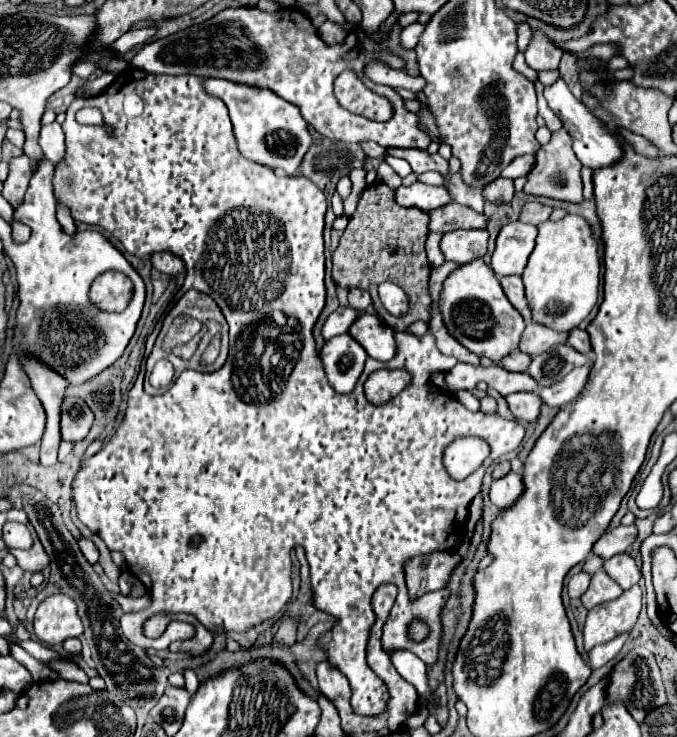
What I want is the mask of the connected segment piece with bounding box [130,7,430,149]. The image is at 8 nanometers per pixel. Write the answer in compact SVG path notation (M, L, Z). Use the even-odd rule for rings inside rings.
M228 7L200 25L192 25L184 31L144 45L130 63L148 73L216 77L234 83L254 85L260 89L270 89L288 103L298 105L304 119L328 139L348 143L374 141L386 149L426 149L430 145L430 135L418 127L418 117L406 109L404 99L396 93L396 89L374 83L364 74L364 67L370 61L380 61L390 69L398 71L406 67L406 61L400 55L388 51L388 47L384 45L388 41L390 29L398 23L398 17L398 11L392 11L390 17L376 31L368 33L360 25L356 25L348 31L342 43L326 45L320 39L312 21L296 7L278 9L274 13L266 13L258 7ZM344 69L358 71L360 79L370 89L376 89L376 93L386 95L392 105L396 105L396 115L390 121L378 123L346 111L334 95L334 79Z

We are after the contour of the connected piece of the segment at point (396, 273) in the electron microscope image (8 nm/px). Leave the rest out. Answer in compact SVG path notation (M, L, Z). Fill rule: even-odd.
M376 183L370 185L354 215L350 217L350 223L340 239L338 249L334 251L332 263L332 279L342 287L360 287L366 289L372 295L376 313L396 331L406 331L414 321L426 321L432 317L432 297L428 291L428 275L430 275L430 263L426 259L426 237L428 237L428 223L430 217L426 211L416 207L402 207L394 201L394 191L388 191L388 185ZM382 281L394 281L398 283L406 295L410 297L410 313L402 317L390 315L384 305L378 299L378 285Z

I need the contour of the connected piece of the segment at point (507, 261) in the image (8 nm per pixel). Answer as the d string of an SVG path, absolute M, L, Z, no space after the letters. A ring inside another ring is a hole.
M508 223L500 229L496 239L496 249L492 255L492 269L498 277L506 275L522 275L528 257L534 249L536 241L536 227L528 223Z

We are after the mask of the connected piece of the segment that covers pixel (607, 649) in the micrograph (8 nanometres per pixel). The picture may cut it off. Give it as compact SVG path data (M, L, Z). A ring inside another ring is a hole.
M622 635L622 637L616 637L616 639L612 639L612 641L596 647L596 649L592 649L592 651L588 653L588 655L590 655L590 667L592 667L592 669L598 669L598 667L606 665L610 659L614 659L616 653L618 653L618 651L622 649L622 645L626 643L626 639L628 639L628 635Z

